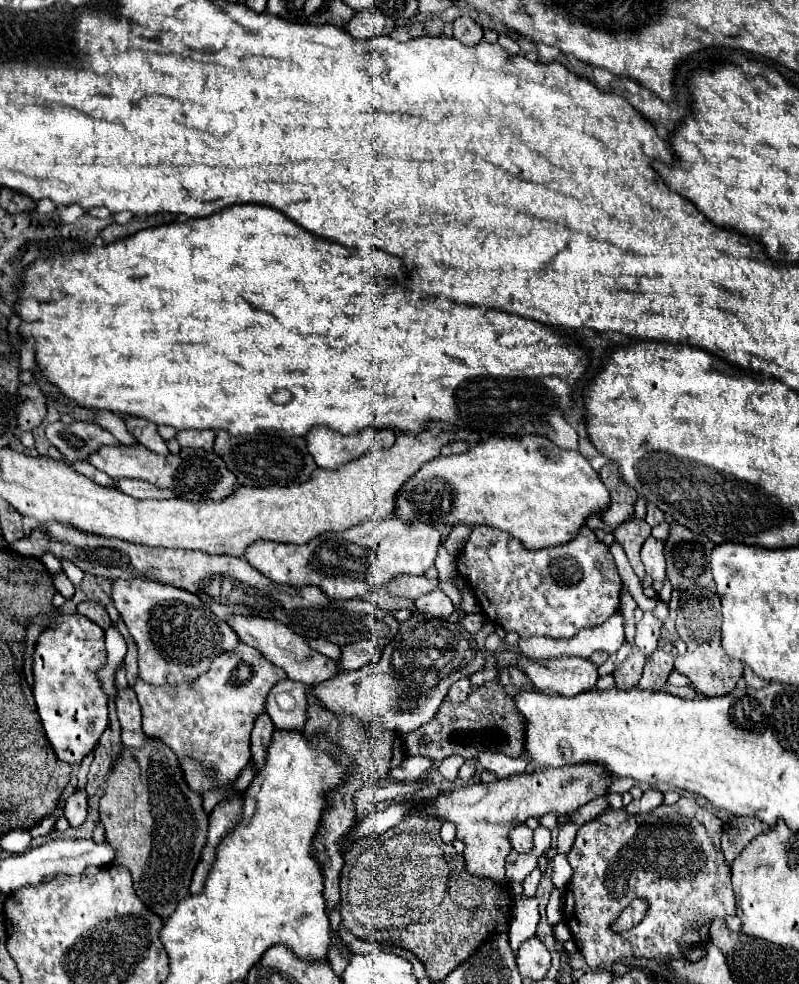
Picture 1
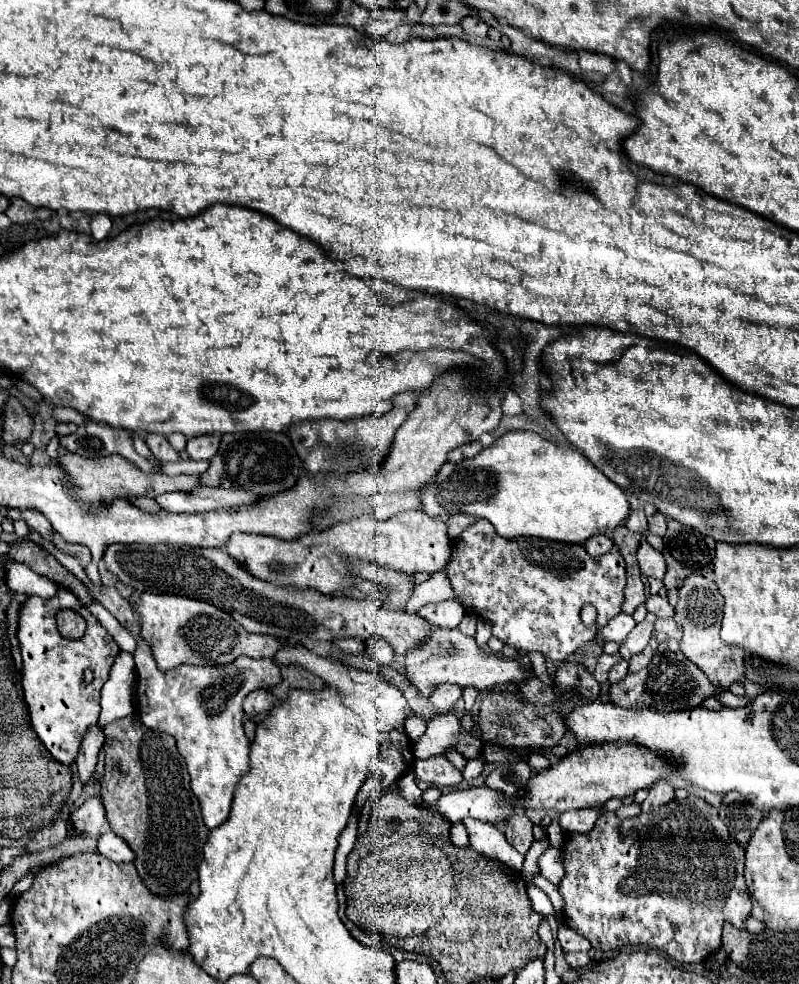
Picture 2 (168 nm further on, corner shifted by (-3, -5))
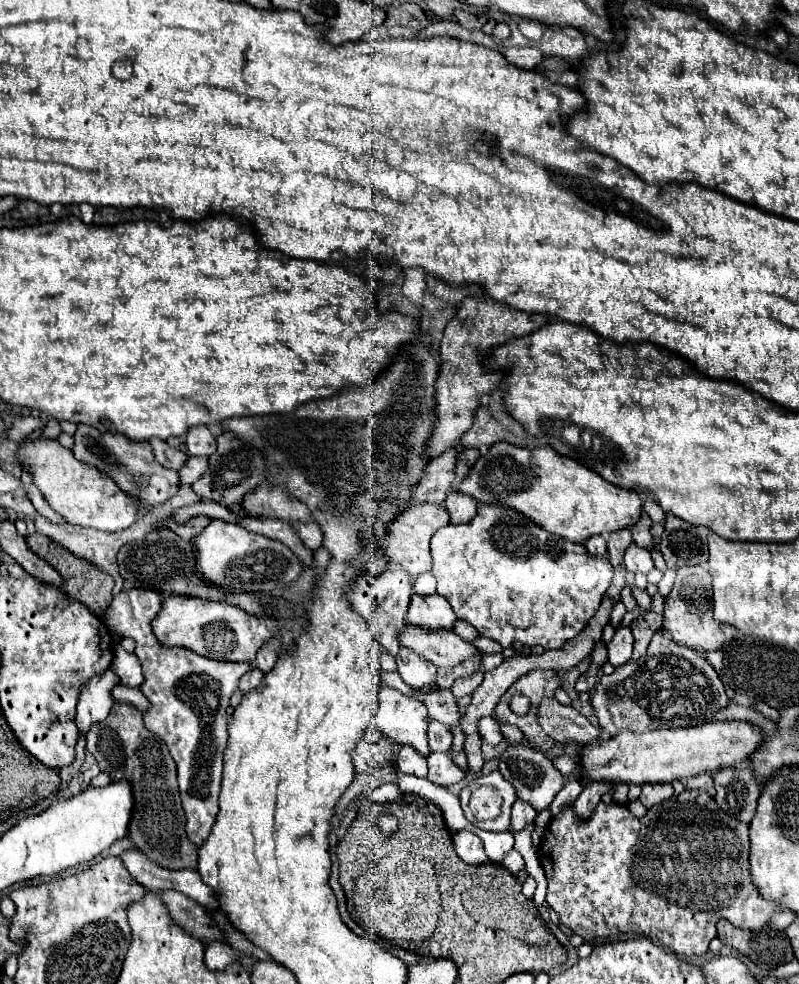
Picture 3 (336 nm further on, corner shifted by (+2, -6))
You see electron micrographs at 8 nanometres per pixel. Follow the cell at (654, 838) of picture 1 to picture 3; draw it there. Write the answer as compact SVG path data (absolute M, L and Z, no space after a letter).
M685 790L683 794L677 794L671 800L661 802L657 808L655 806L649 808L647 816L641 818L643 820L641 832L637 828L637 834L633 834L633 830L631 830L629 812L625 812L625 816L619 816L619 820L617 820L617 812L623 810L623 808L625 806L619 806L617 802L613 802L613 804L599 802L597 808L593 810L593 814L587 820L581 820L573 812L573 804L567 804L561 810L561 814L557 814L549 822L549 826L545 828L545 832L543 832L543 838L541 838L537 854L539 854L539 862L541 862L543 870L545 870L547 882L549 882L549 886L547 886L547 898L545 900L559 914L561 924L569 926L575 934L583 936L585 940L597 940L597 938L607 938L607 936L615 936L615 934L639 934L639 936L651 938L653 942L663 944L667 950L671 950L675 954L701 956L701 954L707 952L709 942L717 936L715 924L721 918L727 918L737 928L757 930L757 928L763 928L775 912L781 912L781 908L775 902L765 902L765 898L761 898L761 894L757 894L757 886L753 886L753 880L751 880L751 874L749 874L749 836L747 836L747 824L743 824L737 818L725 814L707 792L703 792L703 790Z

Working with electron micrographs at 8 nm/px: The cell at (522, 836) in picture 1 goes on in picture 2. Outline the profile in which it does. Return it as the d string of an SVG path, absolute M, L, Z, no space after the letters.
M514 815L514 817L508 819L504 835L518 853L526 855L526 851L530 849L532 841L534 841L534 837L532 837L532 821L526 815Z

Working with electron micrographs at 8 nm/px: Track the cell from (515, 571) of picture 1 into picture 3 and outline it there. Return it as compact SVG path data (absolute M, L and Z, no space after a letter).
M479 504L477 508L477 516L471 522L445 526L431 538L437 594L447 598L457 618L467 620L481 636L497 640L503 648L509 648L513 642L521 642L527 648L537 644L545 650L561 648L565 642L573 640L597 612L611 586L613 566L609 566L607 558L591 556L583 544L565 542L507 506Z

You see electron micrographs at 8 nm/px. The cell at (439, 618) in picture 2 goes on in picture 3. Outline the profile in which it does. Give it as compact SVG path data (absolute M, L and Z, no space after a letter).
M415 594L407 608L405 620L407 624L421 626L427 630L451 630L457 616L449 608L449 602L439 594L431 594L431 596Z

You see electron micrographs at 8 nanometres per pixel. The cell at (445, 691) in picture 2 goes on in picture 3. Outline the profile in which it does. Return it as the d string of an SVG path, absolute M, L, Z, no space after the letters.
M401 648L399 654L395 656L395 660L397 660L397 672L405 684L415 686L415 688L435 684L437 668L431 662L427 662L425 658L421 658L419 654L415 654L413 650Z

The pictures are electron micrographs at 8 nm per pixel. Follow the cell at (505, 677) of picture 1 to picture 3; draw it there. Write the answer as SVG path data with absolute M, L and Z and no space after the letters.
M555 698L541 702L539 722L541 728L561 746L571 742L581 748L601 738L601 730L597 726L593 726L575 708L561 706Z

